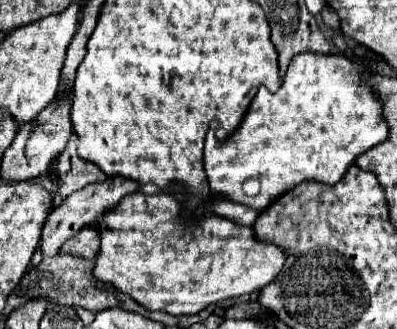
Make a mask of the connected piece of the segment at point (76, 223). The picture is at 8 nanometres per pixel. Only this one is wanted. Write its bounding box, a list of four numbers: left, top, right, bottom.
[41,175,141,257]

